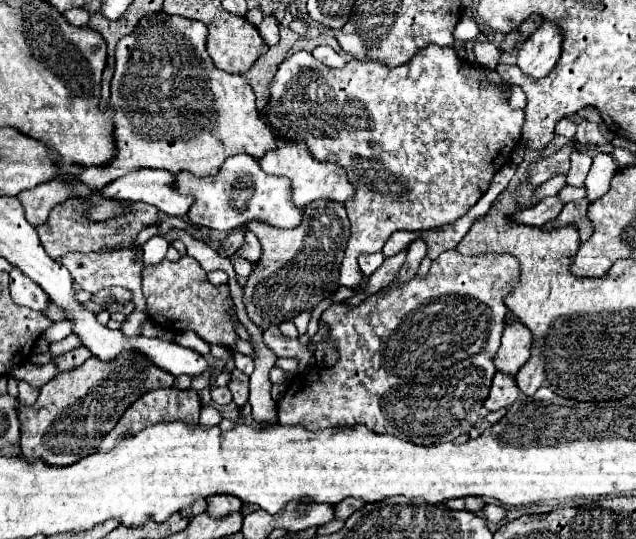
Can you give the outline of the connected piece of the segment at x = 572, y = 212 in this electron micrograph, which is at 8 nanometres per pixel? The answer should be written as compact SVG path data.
M584 198L579 202L569 202L563 206L563 210L559 212L559 216L557 218L553 218L553 220L549 220L541 230L555 230L555 228L563 228L565 224L569 224L569 222L575 222L575 224L579 224L581 226L581 230L585 230L587 234L585 234L585 240L589 238L589 234L591 234L591 230L589 230L589 226L587 226L587 209L589 205L589 201Z

